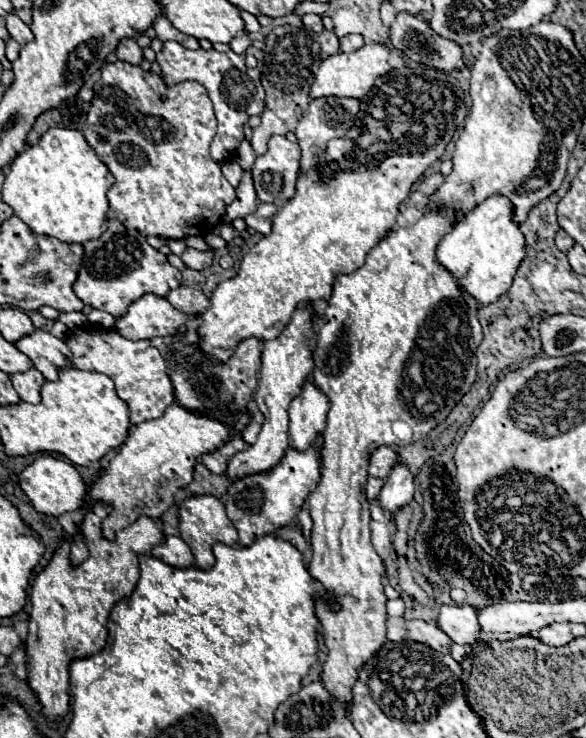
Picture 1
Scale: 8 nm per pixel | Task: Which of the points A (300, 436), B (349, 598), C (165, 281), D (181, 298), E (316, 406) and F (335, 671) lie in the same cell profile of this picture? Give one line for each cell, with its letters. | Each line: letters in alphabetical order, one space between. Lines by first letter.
A E
B F
C
D

